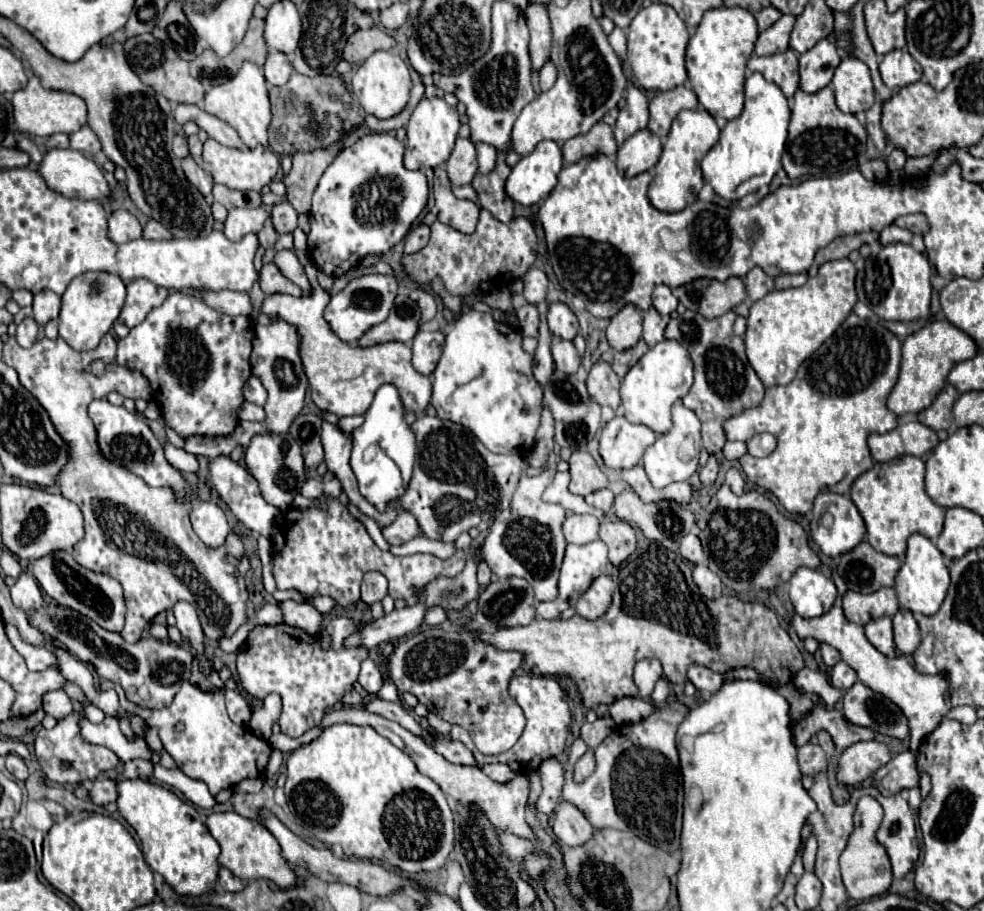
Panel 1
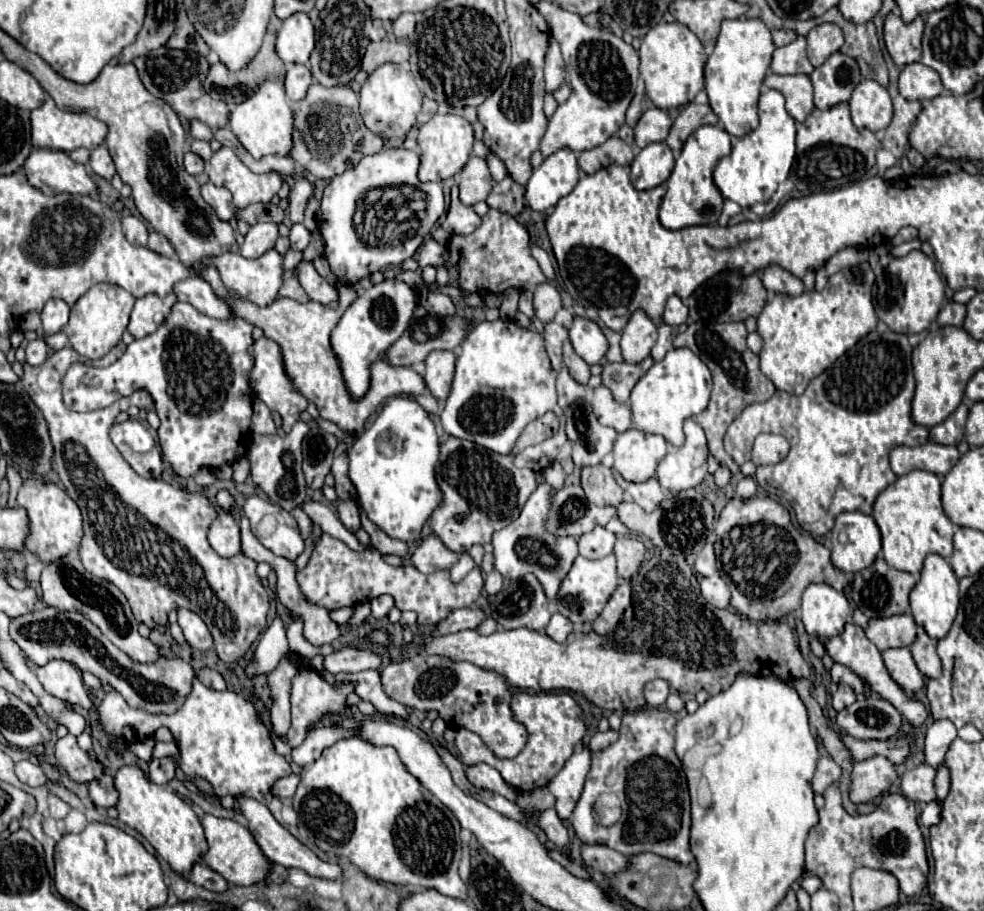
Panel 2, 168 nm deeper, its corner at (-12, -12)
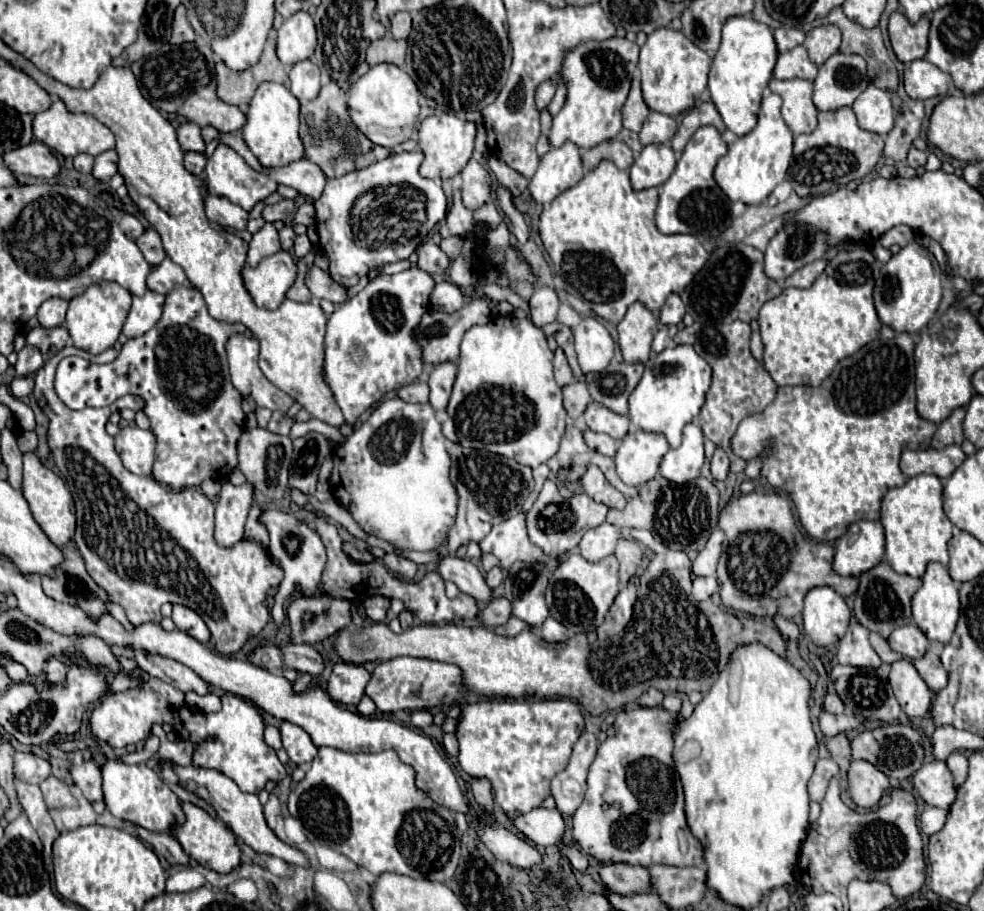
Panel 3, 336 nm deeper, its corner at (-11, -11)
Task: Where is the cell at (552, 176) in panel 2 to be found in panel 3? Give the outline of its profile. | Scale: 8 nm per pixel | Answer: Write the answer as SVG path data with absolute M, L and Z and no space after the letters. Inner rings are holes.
M567 142L559 148L551 148L541 160L535 176L529 182L529 192L535 202L549 204L563 190L573 188L583 178L583 166L579 148Z

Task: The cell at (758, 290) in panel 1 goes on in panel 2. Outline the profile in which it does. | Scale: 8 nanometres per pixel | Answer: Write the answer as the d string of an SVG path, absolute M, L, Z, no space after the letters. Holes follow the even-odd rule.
M770 265L762 271L762 283L766 287L766 291L770 293L780 293L780 295L802 295L804 293L804 285L798 277L790 275L788 271L780 269L778 265Z

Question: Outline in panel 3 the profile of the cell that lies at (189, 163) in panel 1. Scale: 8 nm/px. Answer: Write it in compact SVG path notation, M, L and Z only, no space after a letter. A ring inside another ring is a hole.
M213 194L205 196L205 210L211 222L233 230L245 230L249 220L249 214L241 206L235 206L227 198L219 198Z

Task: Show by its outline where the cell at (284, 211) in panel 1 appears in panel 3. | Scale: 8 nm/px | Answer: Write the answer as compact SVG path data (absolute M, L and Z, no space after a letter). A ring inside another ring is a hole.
M303 234L303 236L297 236L293 250L295 250L295 256L297 256L297 258L303 258L303 256L305 256L305 254L311 250L311 242L309 242L307 234Z

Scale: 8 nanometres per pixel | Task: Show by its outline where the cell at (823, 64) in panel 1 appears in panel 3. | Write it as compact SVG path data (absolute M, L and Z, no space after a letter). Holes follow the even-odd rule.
M833 54L825 64L819 66L815 78L813 102L817 110L829 112L843 106L851 106L855 98L869 86L867 66L859 54Z

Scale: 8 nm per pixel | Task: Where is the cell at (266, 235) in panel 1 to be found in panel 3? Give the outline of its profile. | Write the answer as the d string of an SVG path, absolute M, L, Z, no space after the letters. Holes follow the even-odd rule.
M285 226L283 230L279 230L279 238L281 238L281 248L283 250L291 250L293 248L293 240L295 240L295 232L291 226Z

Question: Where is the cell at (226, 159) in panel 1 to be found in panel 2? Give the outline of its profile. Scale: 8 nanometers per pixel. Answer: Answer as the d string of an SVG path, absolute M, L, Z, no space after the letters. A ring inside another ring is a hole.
M222 147L210 159L210 181L214 185L224 185L232 195L238 209L248 207L250 203L268 203L280 191L284 179L276 171L256 175L252 173L232 149Z

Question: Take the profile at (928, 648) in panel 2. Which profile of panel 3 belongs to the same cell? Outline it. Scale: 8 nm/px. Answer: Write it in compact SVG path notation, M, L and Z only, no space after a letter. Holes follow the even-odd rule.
M929 650L923 658L919 660L913 660L913 666L917 668L919 676L925 680L925 684L933 690L933 692L939 692L947 686L947 670L943 668L939 656Z

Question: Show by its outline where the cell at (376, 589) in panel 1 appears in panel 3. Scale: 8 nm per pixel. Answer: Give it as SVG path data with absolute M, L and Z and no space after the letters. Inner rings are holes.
M383 596L365 598L365 612L371 620L375 620L375 622L385 620L387 610L389 610L389 598L383 598Z

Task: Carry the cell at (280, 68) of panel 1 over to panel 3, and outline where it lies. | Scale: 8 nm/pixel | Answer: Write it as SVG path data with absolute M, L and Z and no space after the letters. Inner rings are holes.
M303 60L297 62L289 70L289 80L291 80L291 92L301 100L313 100L319 94L319 66L313 60Z

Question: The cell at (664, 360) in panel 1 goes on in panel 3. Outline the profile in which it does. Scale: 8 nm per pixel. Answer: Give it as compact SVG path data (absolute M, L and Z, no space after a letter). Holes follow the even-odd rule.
M691 346L667 348L647 362L641 382L629 396L629 420L645 432L665 434L669 446L675 448L681 442L683 426L699 416L709 386L711 366Z

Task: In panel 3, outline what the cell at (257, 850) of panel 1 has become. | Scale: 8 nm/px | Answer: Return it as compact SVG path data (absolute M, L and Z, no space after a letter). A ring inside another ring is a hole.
M183 802L181 808L183 808L183 814L185 814L185 822L173 824L171 826L171 836L181 844L181 848L187 852L187 856L191 860L195 860L197 864L201 864L201 866L205 866L209 870L221 872L221 874L227 874L235 866L239 866L241 852L239 852L235 834L221 820L211 818L203 808L195 806L195 804Z

